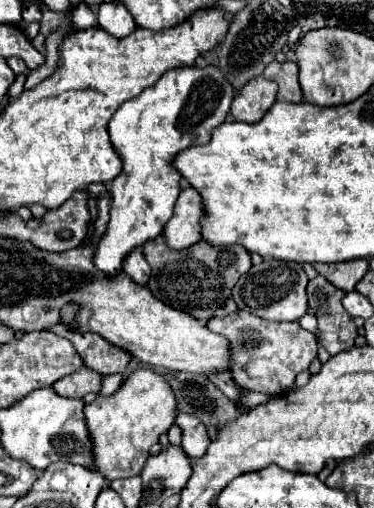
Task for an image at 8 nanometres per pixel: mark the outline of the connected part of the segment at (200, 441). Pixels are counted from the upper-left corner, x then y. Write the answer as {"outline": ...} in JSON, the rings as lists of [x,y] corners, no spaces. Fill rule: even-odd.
{"outline":[[[179,413],[175,423],[183,429],[183,443],[181,443],[181,447],[185,449],[185,453],[189,457],[203,457],[205,449],[209,447],[209,441],[211,441],[209,435],[207,435],[205,425],[197,417],[187,415],[187,413]]]}

